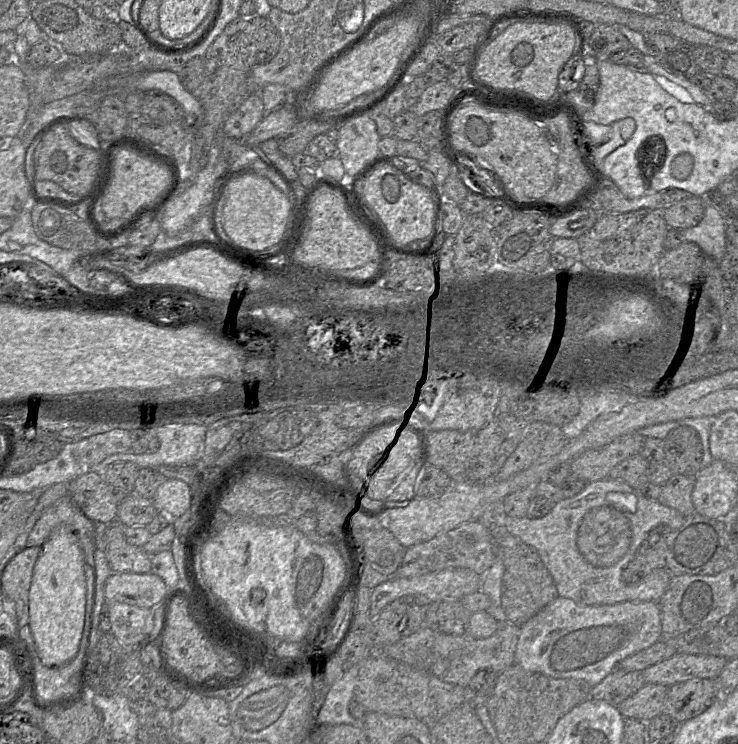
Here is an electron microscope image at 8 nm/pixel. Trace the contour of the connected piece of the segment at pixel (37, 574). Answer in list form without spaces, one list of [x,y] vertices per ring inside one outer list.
[[[58,526],[41,547],[41,553],[34,565],[29,589],[29,620],[25,617],[25,628],[31,650],[35,646],[37,656],[44,666],[60,666],[76,656],[84,628],[85,606],[84,553],[78,544],[76,534],[67,526]]]

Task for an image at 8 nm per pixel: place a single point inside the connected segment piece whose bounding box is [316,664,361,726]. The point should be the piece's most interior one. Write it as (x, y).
(335, 710)

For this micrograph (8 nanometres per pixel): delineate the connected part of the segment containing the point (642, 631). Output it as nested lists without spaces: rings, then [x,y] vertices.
[[[558,596],[520,627],[515,664],[553,678],[583,680],[594,687],[621,661],[661,638],[660,608],[656,602],[588,606]]]

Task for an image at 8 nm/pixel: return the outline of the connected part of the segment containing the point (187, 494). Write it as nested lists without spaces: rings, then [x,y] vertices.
[[[166,479],[152,498],[158,513],[165,513],[171,519],[183,515],[192,503],[192,488],[179,479]]]

